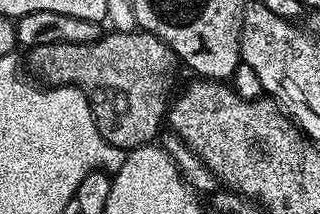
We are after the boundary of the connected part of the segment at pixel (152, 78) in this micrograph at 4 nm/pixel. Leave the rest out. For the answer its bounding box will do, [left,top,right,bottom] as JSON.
[29,29,180,152]

